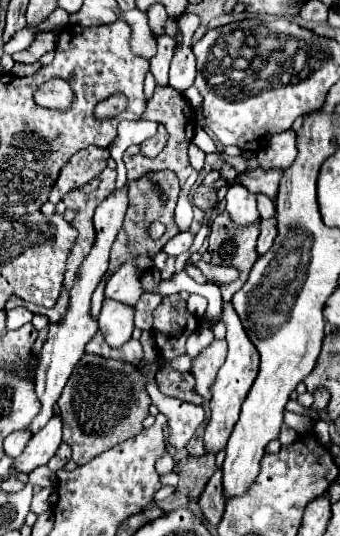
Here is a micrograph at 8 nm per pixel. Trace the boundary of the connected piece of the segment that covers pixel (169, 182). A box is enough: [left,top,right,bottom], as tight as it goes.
[108,171,180,273]

